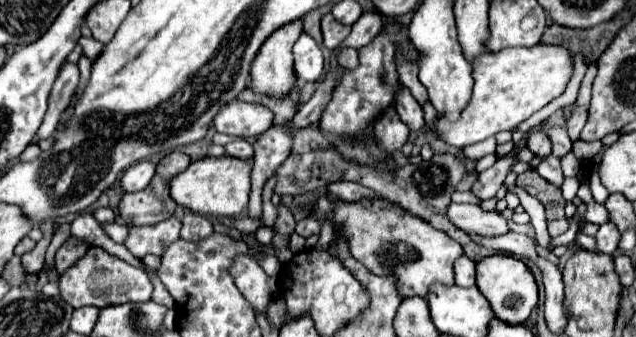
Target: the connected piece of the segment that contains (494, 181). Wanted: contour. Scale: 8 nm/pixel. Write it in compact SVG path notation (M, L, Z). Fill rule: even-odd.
M543 125L531 127L531 129L523 135L523 139L513 147L511 153L501 155L501 157L495 161L493 167L489 167L489 169L485 169L483 173L479 173L479 177L477 177L477 181L473 183L471 191L473 191L479 199L491 199L491 197L495 197L495 195L499 193L499 189L503 187L505 177L511 173L513 163L517 163L517 153L527 147L527 135L533 135L533 133L541 131L541 129L543 129Z

